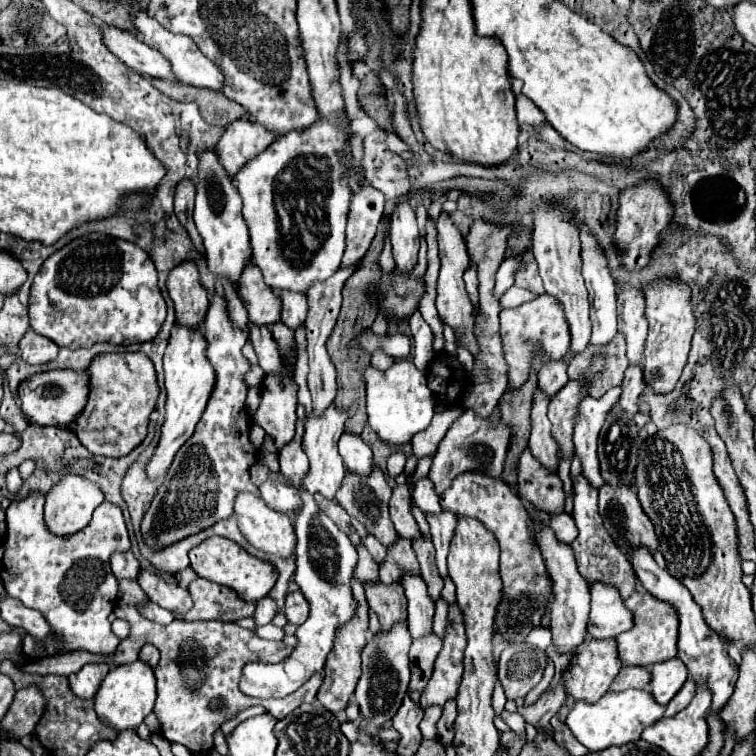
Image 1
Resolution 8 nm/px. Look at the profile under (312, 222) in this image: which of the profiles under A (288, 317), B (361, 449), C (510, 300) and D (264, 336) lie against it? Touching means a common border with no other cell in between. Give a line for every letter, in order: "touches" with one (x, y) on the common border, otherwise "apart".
A: touches (291, 291)
B: apart
C: apart
D: apart

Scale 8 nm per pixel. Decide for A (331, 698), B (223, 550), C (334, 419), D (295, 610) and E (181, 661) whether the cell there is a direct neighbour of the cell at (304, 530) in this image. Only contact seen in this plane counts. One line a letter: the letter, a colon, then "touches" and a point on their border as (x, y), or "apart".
A: touches (343, 623)
B: apart
C: touches (306, 455)
D: touches (309, 606)
E: touches (271, 663)

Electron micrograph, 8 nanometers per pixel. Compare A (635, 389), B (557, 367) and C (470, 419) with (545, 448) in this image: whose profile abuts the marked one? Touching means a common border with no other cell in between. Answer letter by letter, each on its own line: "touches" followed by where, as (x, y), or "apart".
A: apart
B: touches (543, 391)
C: apart

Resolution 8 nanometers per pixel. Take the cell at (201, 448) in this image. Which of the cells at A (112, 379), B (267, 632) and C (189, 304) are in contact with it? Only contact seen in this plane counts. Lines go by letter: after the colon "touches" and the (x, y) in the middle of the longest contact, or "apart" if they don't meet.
A: apart
B: apart
C: touches (205, 313)

